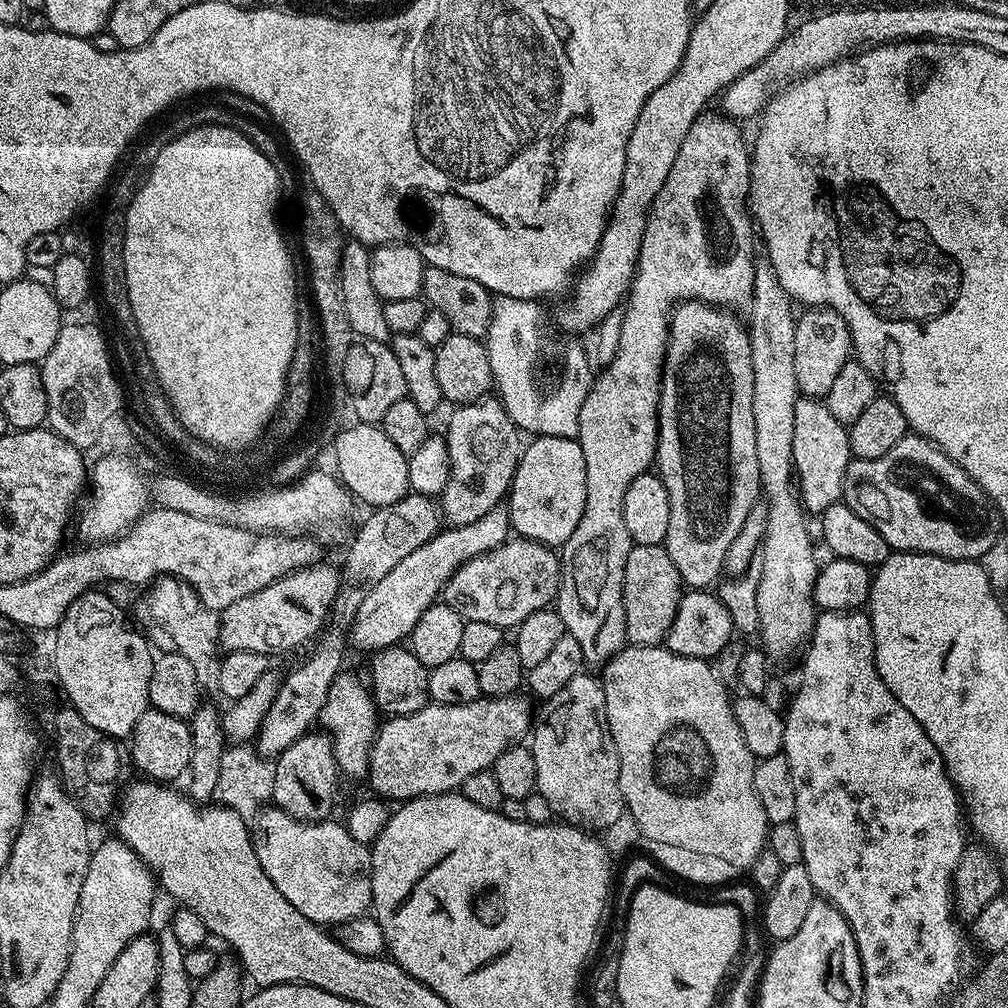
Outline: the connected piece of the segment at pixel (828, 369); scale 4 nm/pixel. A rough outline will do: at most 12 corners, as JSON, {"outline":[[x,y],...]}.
{"outline":[[834,310],[797,315],[794,378],[805,397],[827,397],[852,355]]}

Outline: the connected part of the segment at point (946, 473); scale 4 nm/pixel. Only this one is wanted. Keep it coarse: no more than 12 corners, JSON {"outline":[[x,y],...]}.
{"outline":[[924,436],[853,459],[842,502],[897,552],[979,561],[1002,536]]}

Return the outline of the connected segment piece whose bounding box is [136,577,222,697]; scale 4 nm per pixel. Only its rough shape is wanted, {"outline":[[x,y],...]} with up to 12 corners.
{"outline":[[160,577],[136,604],[137,625],[161,653],[196,668],[208,695],[220,693],[221,655],[189,584]]}

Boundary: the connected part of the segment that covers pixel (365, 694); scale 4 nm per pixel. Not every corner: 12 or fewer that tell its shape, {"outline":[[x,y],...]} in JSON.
{"outline":[[341,671],[319,723],[336,766],[367,777],[378,709],[365,681]]}

